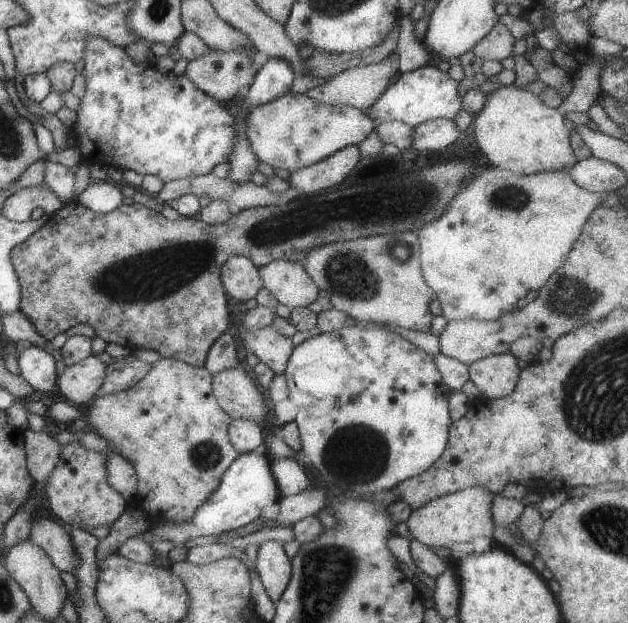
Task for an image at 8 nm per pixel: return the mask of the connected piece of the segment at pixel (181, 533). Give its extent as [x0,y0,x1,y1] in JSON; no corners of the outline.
[150,450,279,556]

